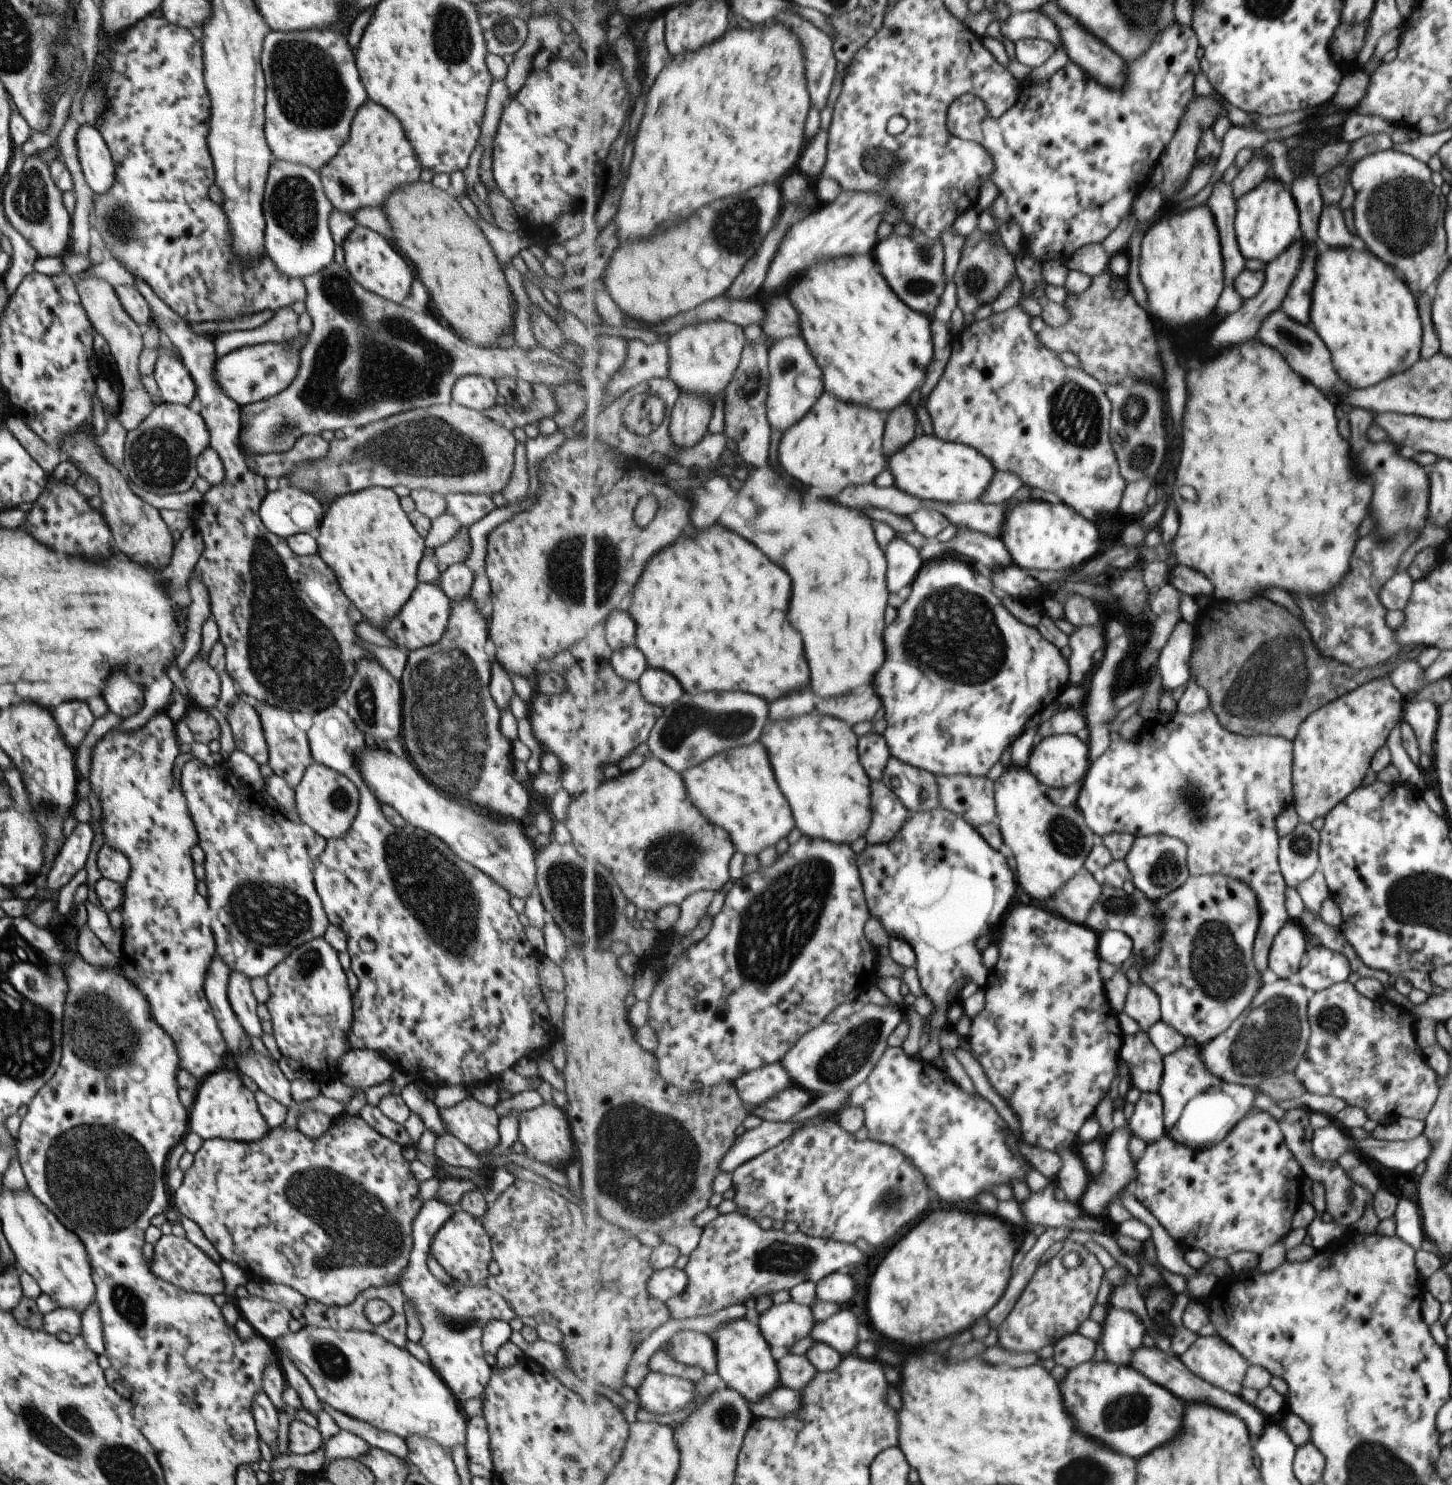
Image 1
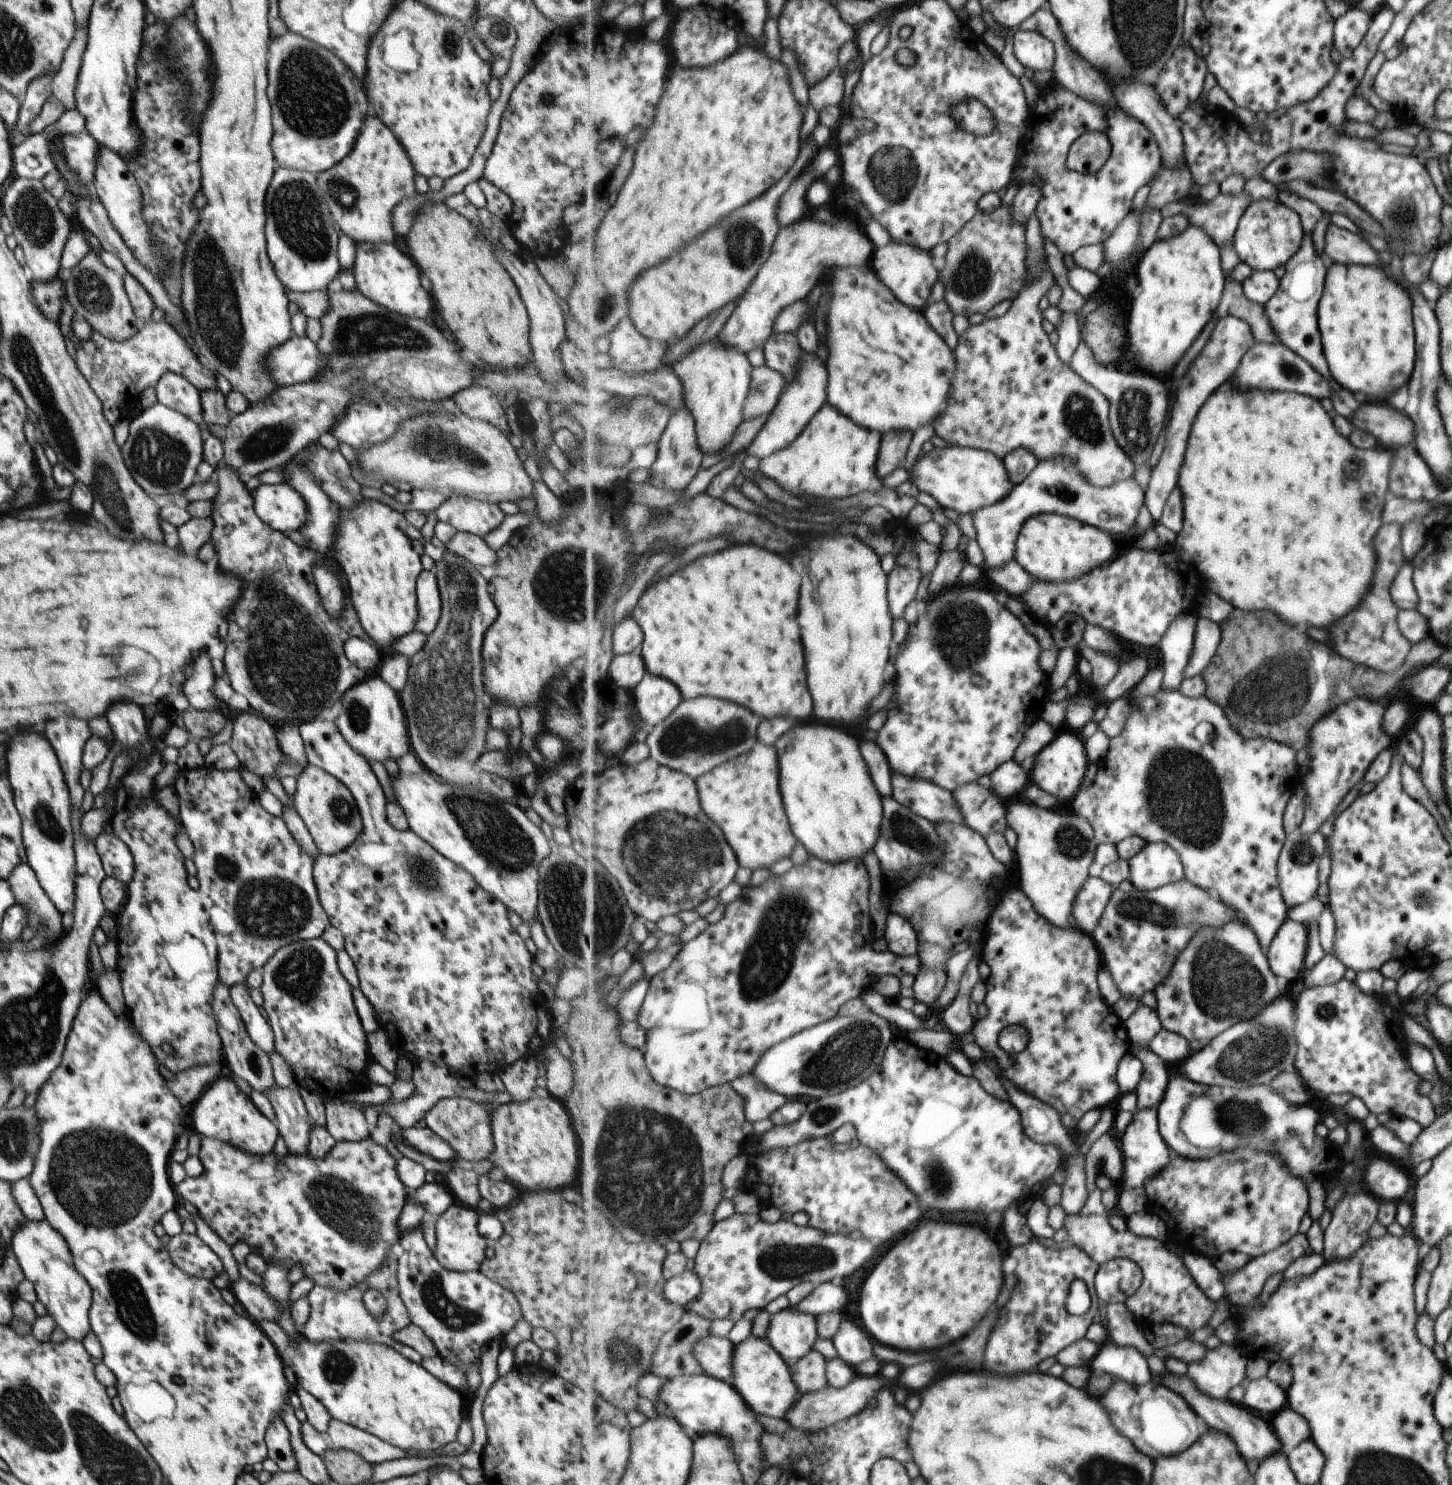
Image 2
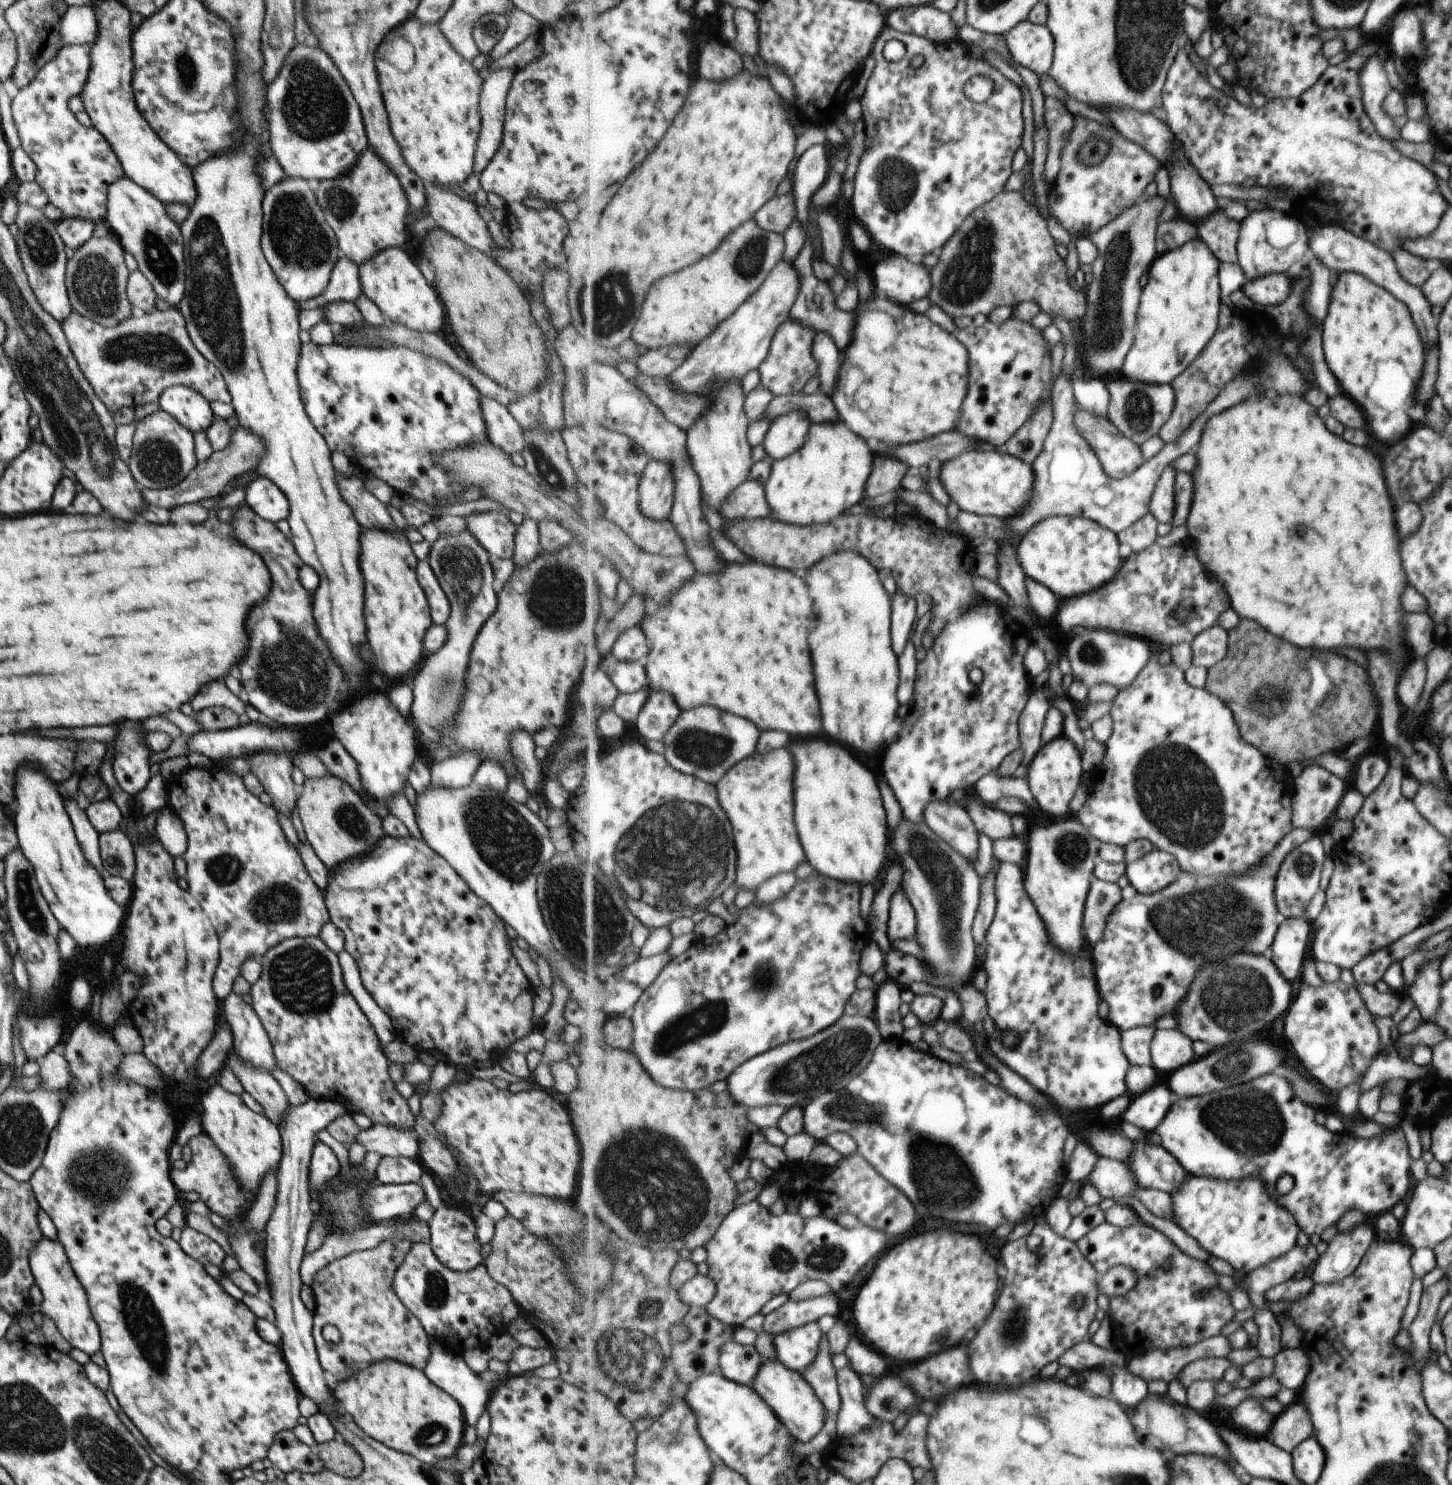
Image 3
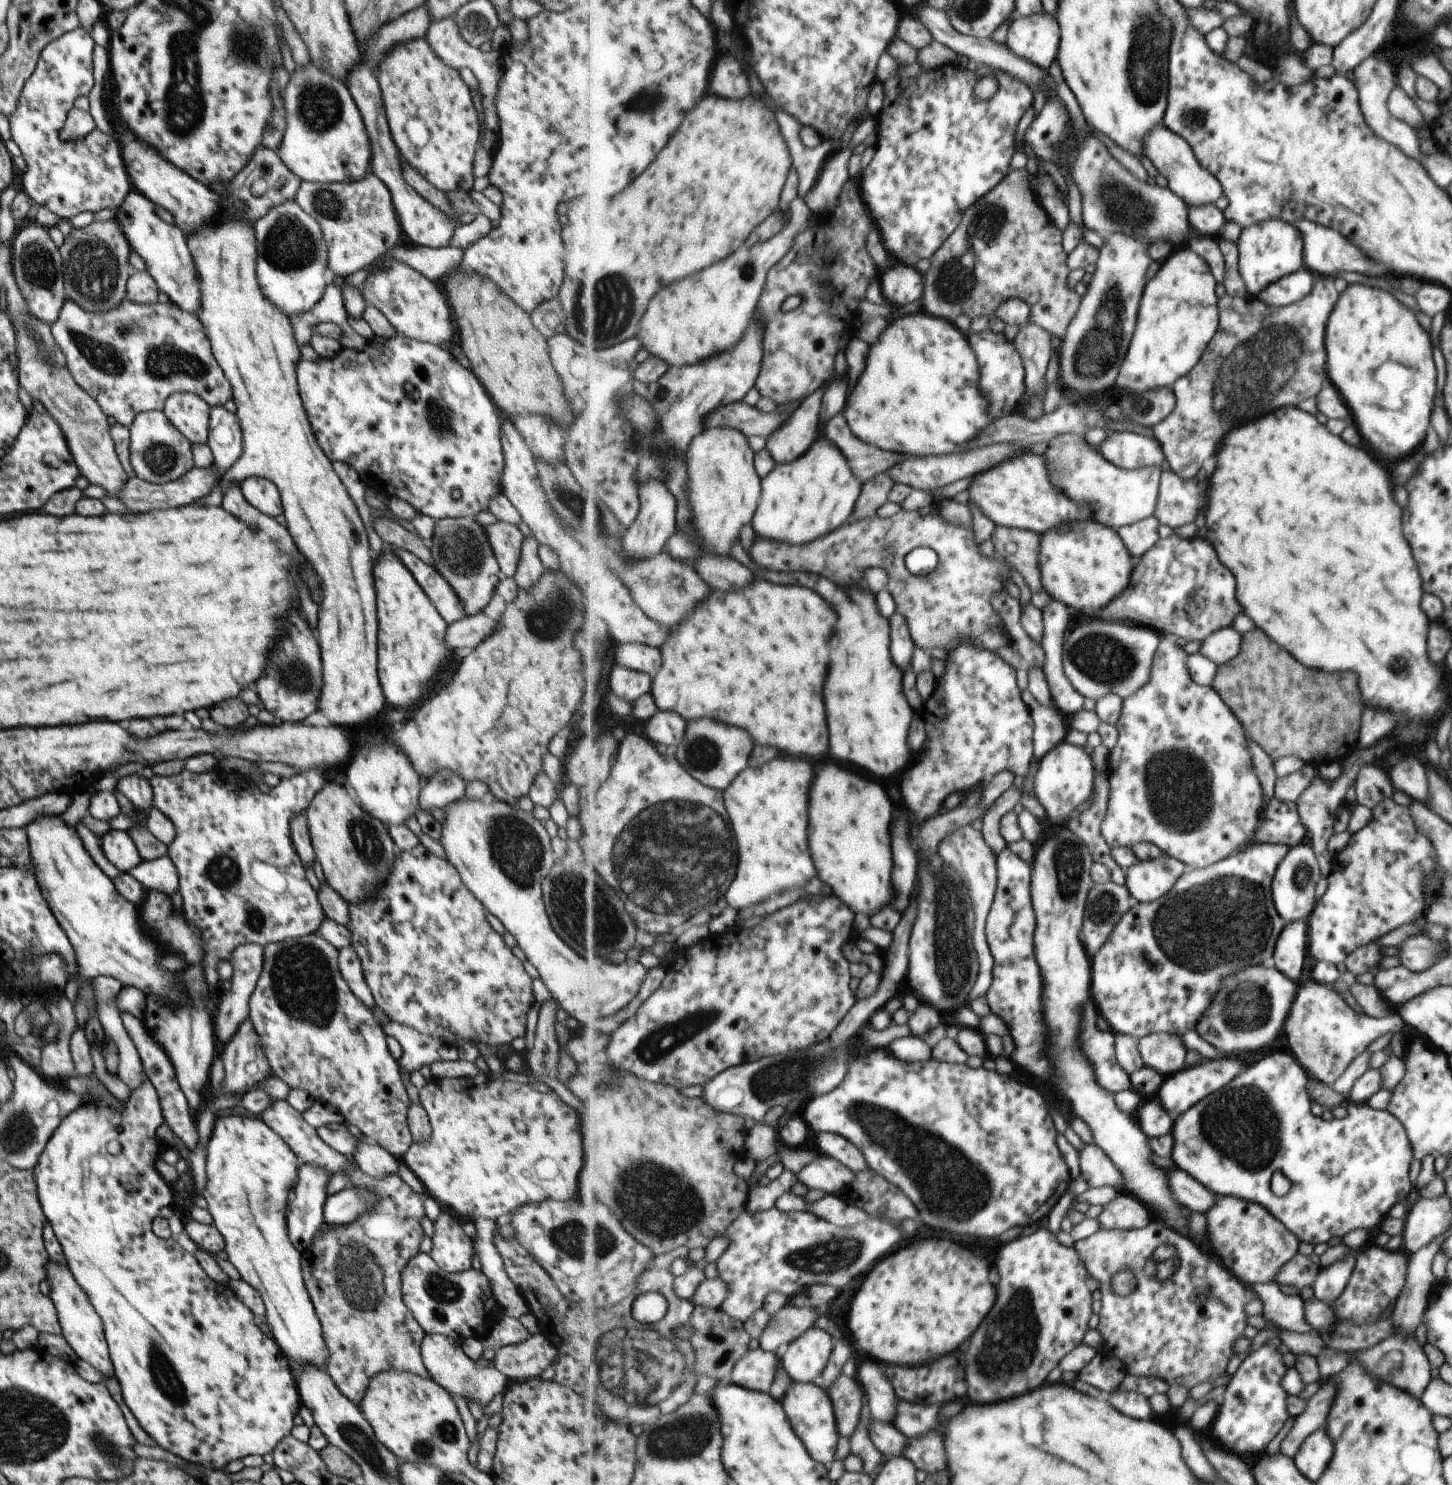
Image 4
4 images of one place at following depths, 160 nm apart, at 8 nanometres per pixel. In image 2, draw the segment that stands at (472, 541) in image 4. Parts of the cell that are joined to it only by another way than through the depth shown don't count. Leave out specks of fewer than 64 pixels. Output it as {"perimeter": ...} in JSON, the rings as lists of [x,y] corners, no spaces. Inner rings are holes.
{"perimeter":[[[446,551],[443,552],[443,560],[435,562],[434,565],[433,574],[441,599],[440,617],[433,632],[426,636],[422,650],[407,658],[407,680],[398,694],[404,712],[410,751],[423,768],[446,783],[461,787],[473,786],[493,798],[513,802],[518,795],[513,782],[496,777],[495,774],[483,773],[476,765],[478,756],[487,751],[485,735],[489,730],[488,714],[485,714],[485,704],[489,702],[489,698],[485,696],[480,650],[484,632],[497,616],[490,585],[475,566],[469,564],[464,558]]]}

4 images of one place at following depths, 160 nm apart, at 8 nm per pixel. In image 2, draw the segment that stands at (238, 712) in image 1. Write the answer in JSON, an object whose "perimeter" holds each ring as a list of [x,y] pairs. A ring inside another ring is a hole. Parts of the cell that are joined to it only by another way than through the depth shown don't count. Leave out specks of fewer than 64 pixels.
{"perimeter":[[[241,711],[237,714],[237,716],[235,716],[235,720],[232,720],[232,733],[230,740],[227,743],[229,748],[233,751],[233,754],[237,757],[237,760],[240,762],[239,766],[243,769],[252,772],[260,779],[263,777],[275,777],[279,779],[279,777],[273,775],[273,770],[276,769],[277,764],[282,762],[281,753],[274,735],[274,726],[261,715],[247,711]]]}

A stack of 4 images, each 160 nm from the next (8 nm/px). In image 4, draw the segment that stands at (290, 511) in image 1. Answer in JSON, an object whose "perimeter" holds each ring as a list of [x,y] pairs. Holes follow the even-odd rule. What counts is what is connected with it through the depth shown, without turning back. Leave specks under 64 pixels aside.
{"perimeter":[[[247,476],[238,487],[243,498],[261,514],[272,518],[282,514],[277,488],[268,479],[259,476]]]}

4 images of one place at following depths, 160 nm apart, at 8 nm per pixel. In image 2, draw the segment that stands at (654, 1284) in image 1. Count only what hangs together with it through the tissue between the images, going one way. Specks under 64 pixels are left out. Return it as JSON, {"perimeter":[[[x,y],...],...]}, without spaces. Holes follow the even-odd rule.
{"perimeter":[[[685,1270],[664,1284],[665,1298],[681,1306],[694,1301],[701,1293],[702,1280],[694,1270]]]}

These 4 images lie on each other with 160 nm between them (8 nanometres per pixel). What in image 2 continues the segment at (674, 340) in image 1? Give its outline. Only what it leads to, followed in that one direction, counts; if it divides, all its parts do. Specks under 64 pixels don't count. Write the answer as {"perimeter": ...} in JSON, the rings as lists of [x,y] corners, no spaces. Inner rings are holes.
{"perimeter":[[[717,338],[700,344],[672,367],[683,386],[684,404],[696,418],[702,451],[704,454],[719,454],[733,440],[744,420],[743,406],[751,388],[752,362],[739,347],[727,345]]]}

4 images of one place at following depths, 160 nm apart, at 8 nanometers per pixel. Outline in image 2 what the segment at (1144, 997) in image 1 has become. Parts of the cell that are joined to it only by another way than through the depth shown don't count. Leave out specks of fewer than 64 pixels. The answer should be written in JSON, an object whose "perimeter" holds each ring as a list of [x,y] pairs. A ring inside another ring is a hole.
{"perimeter":[[[1140,1004],[1125,1021],[1125,1028],[1131,1038],[1131,1045],[1147,1045],[1164,1028],[1157,1009]]]}

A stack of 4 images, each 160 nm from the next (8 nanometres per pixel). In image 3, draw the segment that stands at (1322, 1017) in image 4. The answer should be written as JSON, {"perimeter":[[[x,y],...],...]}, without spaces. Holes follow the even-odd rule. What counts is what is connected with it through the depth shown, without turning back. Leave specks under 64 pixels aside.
{"perimeter":[[[1342,981],[1323,983],[1316,987],[1307,985],[1301,986],[1296,998],[1289,1005],[1282,1028],[1285,1040],[1291,1043],[1298,1062],[1307,1070],[1307,1074],[1327,1090],[1339,1092],[1343,1087],[1361,1079],[1367,1066],[1378,1055],[1379,1033],[1372,1016],[1354,985],[1347,986]]]}

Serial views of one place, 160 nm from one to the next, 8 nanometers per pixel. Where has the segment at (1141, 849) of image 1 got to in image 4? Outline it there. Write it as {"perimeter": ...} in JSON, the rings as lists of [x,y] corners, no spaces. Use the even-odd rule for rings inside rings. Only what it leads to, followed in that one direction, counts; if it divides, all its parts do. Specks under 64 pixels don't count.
{"perimeter":[[[1165,856],[1153,860],[1139,861],[1127,871],[1127,887],[1138,903],[1155,902],[1171,893],[1177,882],[1184,876],[1189,867],[1174,857]]]}

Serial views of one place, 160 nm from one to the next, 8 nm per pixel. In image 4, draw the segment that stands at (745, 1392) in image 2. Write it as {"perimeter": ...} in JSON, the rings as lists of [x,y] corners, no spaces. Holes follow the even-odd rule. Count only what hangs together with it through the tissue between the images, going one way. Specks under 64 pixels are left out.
{"perimeter":[[[791,1381],[782,1402],[785,1412],[792,1420],[793,1427],[797,1434],[804,1440],[805,1447],[809,1454],[825,1464],[827,1467],[835,1461],[835,1452],[837,1452],[837,1442],[839,1442],[839,1432],[835,1421],[835,1412],[833,1412],[832,1398],[826,1390],[820,1387],[819,1383],[803,1384],[803,1382]]]}

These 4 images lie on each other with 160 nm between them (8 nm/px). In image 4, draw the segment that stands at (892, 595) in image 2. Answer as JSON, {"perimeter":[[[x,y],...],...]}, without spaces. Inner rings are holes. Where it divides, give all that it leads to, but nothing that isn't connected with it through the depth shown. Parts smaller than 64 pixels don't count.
{"perimeter":[[[898,611],[891,616],[890,626],[892,627],[892,646],[890,649],[893,662],[903,672],[911,670],[911,660],[915,654],[915,642],[913,641],[907,618]]]}

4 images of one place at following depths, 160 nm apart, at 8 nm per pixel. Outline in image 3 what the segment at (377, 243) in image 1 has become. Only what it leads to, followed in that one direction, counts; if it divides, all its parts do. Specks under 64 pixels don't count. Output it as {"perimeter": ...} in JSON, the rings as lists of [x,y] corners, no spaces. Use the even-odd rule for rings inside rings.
{"perimeter":[[[399,247],[383,249],[366,258],[358,266],[358,275],[361,293],[374,302],[382,316],[393,324],[422,333],[435,333],[441,328],[443,308],[438,294]]]}

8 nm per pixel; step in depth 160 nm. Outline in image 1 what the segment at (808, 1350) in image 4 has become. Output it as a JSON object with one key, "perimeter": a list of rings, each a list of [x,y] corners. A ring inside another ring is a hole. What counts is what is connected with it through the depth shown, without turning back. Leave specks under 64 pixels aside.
{"perimeter":[[[793,1300],[774,1304],[763,1311],[759,1325],[764,1337],[773,1348],[785,1348],[790,1352],[797,1341],[807,1338],[816,1324],[812,1307]]]}

